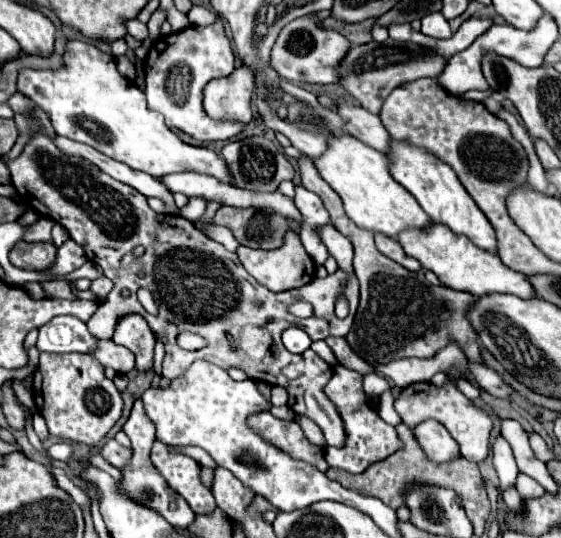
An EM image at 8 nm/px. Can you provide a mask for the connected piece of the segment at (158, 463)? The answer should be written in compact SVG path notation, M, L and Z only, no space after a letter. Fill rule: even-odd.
M155 442L151 450L151 462L163 474L167 484L187 500L195 514L213 512L213 508L217 506L215 498L201 484L199 480L201 466L191 456L175 452L163 442Z

